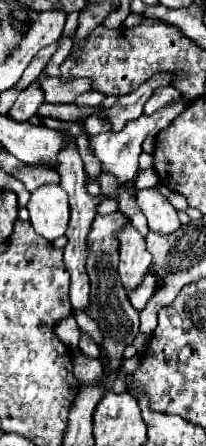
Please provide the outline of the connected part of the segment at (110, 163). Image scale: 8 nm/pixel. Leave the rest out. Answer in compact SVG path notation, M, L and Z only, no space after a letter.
M180 101L176 105L170 105L170 107L164 107L160 109L158 113L154 115L140 115L138 119L134 119L132 123L126 123L126 127L122 131L108 131L108 133L102 133L102 135L94 135L90 137L90 151L92 155L100 161L102 165L102 171L106 173L112 173L120 183L126 183L126 181L132 181L136 177L136 171L138 171L138 155L142 153L142 143L146 137L156 137L158 131L162 131L164 127L168 127L182 111L184 111L186 103Z

